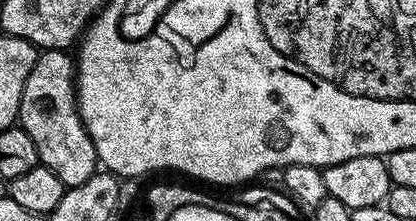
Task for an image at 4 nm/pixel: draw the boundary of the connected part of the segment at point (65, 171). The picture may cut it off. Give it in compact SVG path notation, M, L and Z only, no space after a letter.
M45 50L40 53L39 59L33 64L33 72L29 72L29 80L25 80L25 92L21 92L17 122L25 132L29 132L29 137L37 148L39 165L49 168L49 172L53 172L53 176L61 180L64 188L85 184L85 180L89 180L89 176L93 176L100 169L101 163L95 145L79 115L77 66L68 51Z

